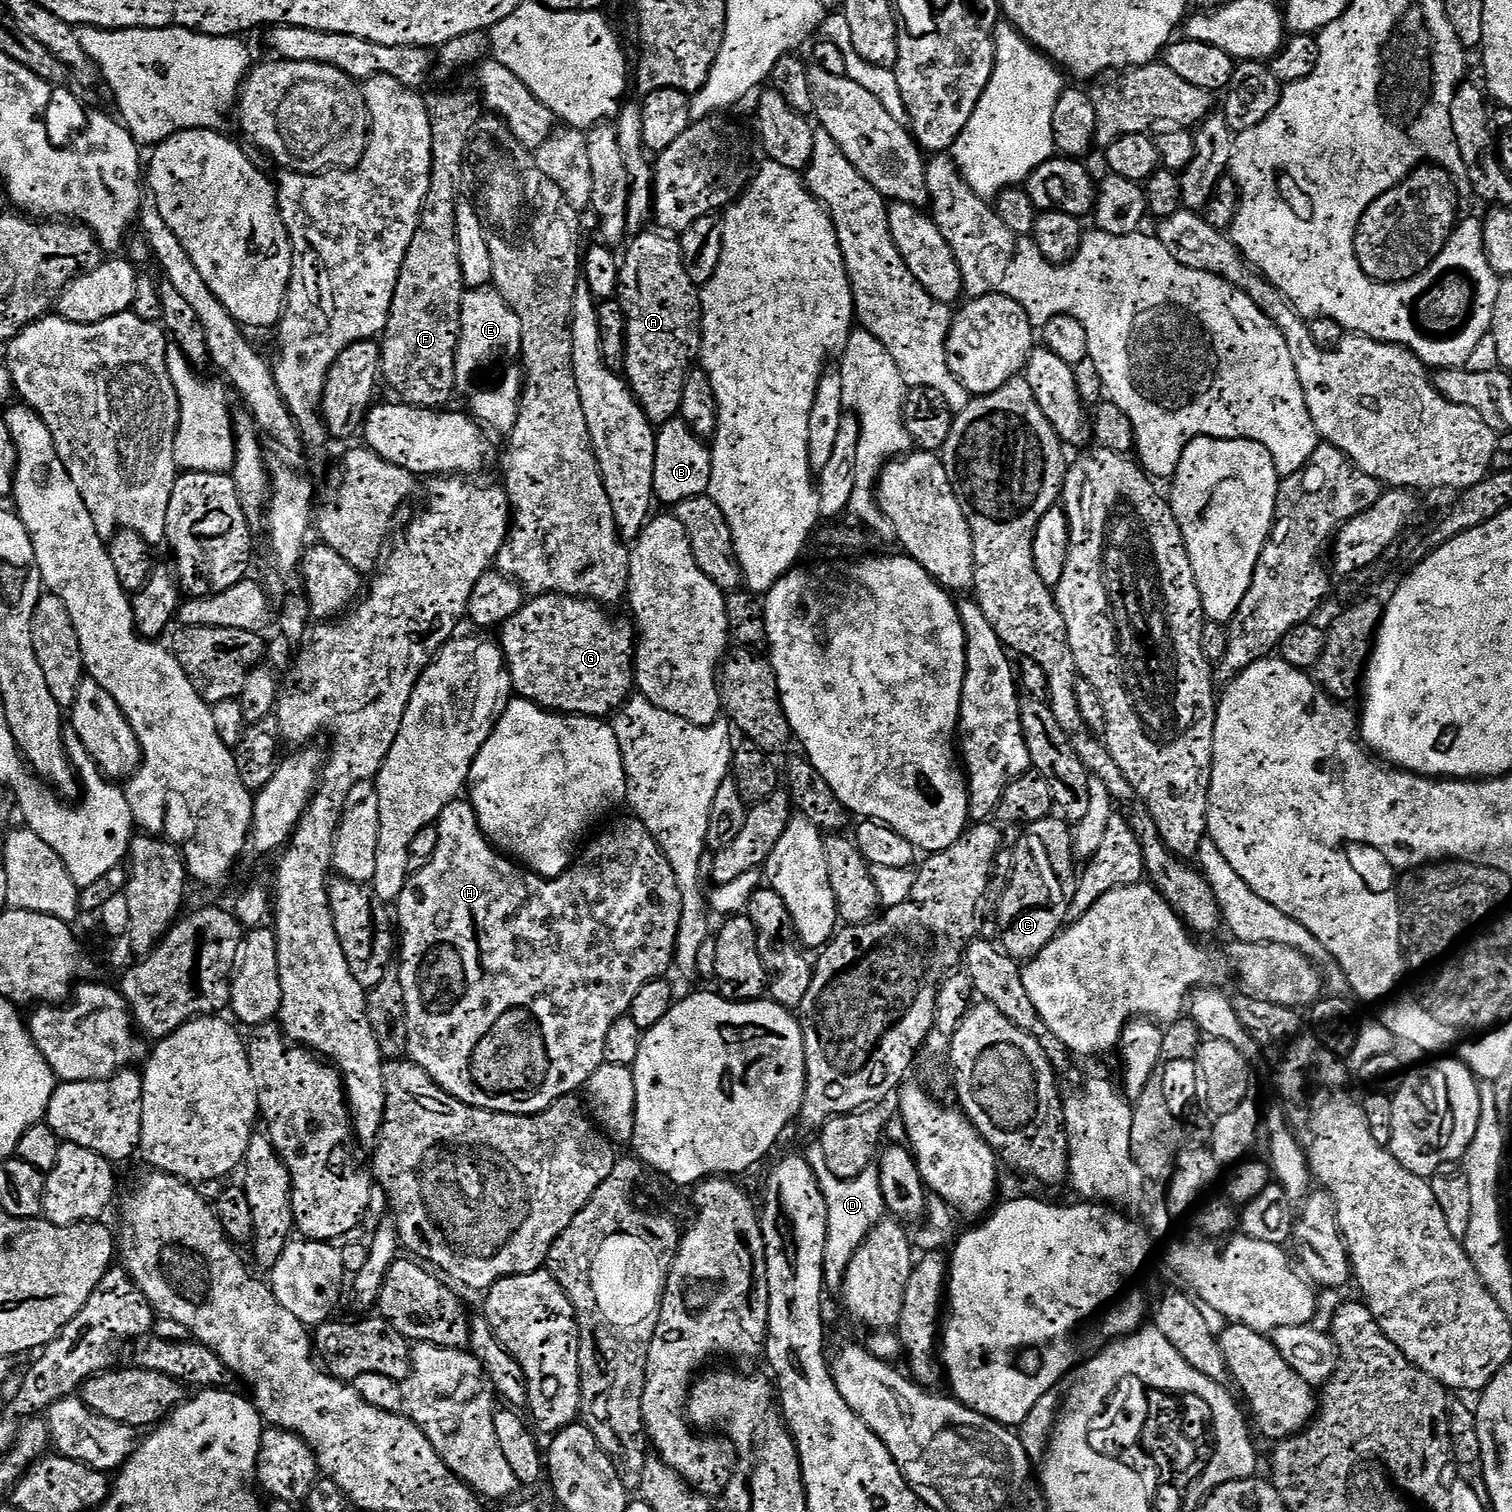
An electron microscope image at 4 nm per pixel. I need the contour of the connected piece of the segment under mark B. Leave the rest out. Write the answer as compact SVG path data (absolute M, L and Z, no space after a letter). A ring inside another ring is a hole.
M677 418L667 420L659 425L656 432L656 449L654 450L654 486L655 499L669 506L686 502L695 496L705 495L710 486L712 454L709 445L697 436L684 421Z

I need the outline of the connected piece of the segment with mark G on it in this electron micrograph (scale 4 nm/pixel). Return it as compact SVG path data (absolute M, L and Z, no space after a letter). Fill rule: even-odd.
M559 594L532 596L525 603L524 607L518 610L518 614L510 617L498 632L498 635L500 635L498 643L504 649L504 659L508 662L508 673L512 679L513 693L519 699L529 700L532 704L538 704L542 708L547 708L561 714L608 718L617 710L623 708L626 701L634 692L634 632L627 619L625 619L626 621L611 620L603 611L607 612L597 601L586 600L578 596L561 596Z

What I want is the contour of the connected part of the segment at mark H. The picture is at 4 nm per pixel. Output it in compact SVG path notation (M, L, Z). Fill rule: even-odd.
M457 798L450 801L442 810L435 827L438 830L438 850L434 850L426 867L409 875L400 899L394 904L394 916L398 921L398 964L400 960L398 975L402 982L408 1019L407 1059L413 1060L418 1067L426 1070L428 1076L439 1088L445 1088L454 1098L470 1106L515 1116L533 1116L546 1110L558 1098L571 1096L583 1089L590 1074L594 1074L594 1070L598 1070L598 1066L604 1063L604 1043L606 1034L610 1032L610 1026L614 1026L618 1018L631 1013L632 1002L638 990L642 990L642 986L646 986L652 980L667 977L669 975L667 972L673 971L676 939L682 918L682 894L676 875L670 862L664 856L664 852L660 849L660 845L648 833L648 827L632 814L628 814L625 820L614 821L605 832L597 831L583 845L572 867L560 876L555 876L553 880L545 880L544 877L537 876L535 872L529 872L527 868L501 854L489 844L484 833L480 831L480 823L476 821L476 812L467 799ZM512 1012L528 1014L524 1020L516 1020L518 1026L524 1028L526 1032L524 1038L516 1040L510 1036L504 1042L504 1048L480 1048L476 1054L478 1058L476 1064L480 1062L482 1064L476 1070L482 1078L478 1080L476 1076L476 1080L472 1080L472 1086L470 1086L470 1058L474 1054L474 1048L486 1034L494 1032L494 1028L498 1026L502 1018L506 1018Z

